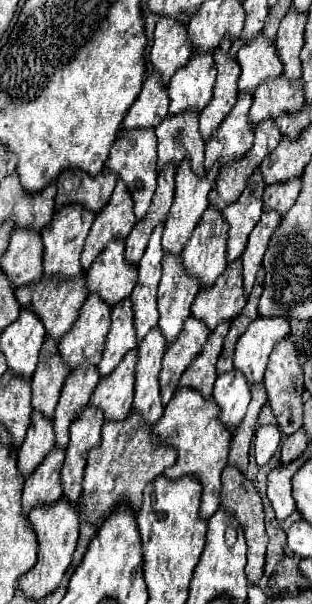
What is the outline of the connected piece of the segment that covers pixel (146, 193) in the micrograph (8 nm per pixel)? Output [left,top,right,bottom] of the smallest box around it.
[105,128,157,220]

